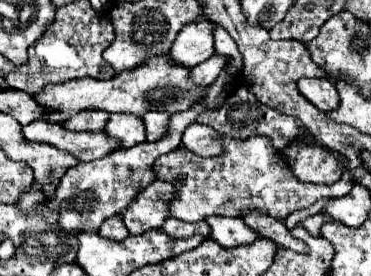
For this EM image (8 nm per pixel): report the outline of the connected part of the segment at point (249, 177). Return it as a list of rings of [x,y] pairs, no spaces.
[[[254,135],[246,141],[224,137],[224,153],[208,159],[198,157],[186,149],[174,149],[156,159],[154,171],[156,177],[164,181],[176,181],[178,175],[184,177],[182,183],[176,183],[178,193],[176,199],[168,203],[168,209],[172,217],[188,223],[198,223],[210,215],[242,217],[252,209],[282,221],[292,211],[306,209],[322,197],[344,197],[354,187],[348,169],[344,169],[342,179],[334,185],[300,183],[290,167],[284,163],[280,151],[276,151],[270,139],[266,139],[264,135]]]

